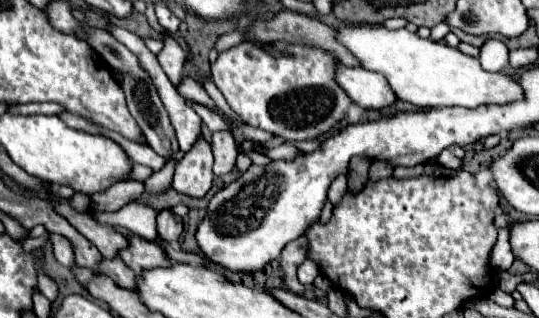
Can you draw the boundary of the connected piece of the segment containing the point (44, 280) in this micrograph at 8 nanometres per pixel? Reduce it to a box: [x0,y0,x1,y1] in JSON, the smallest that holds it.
[36,260,59,302]

